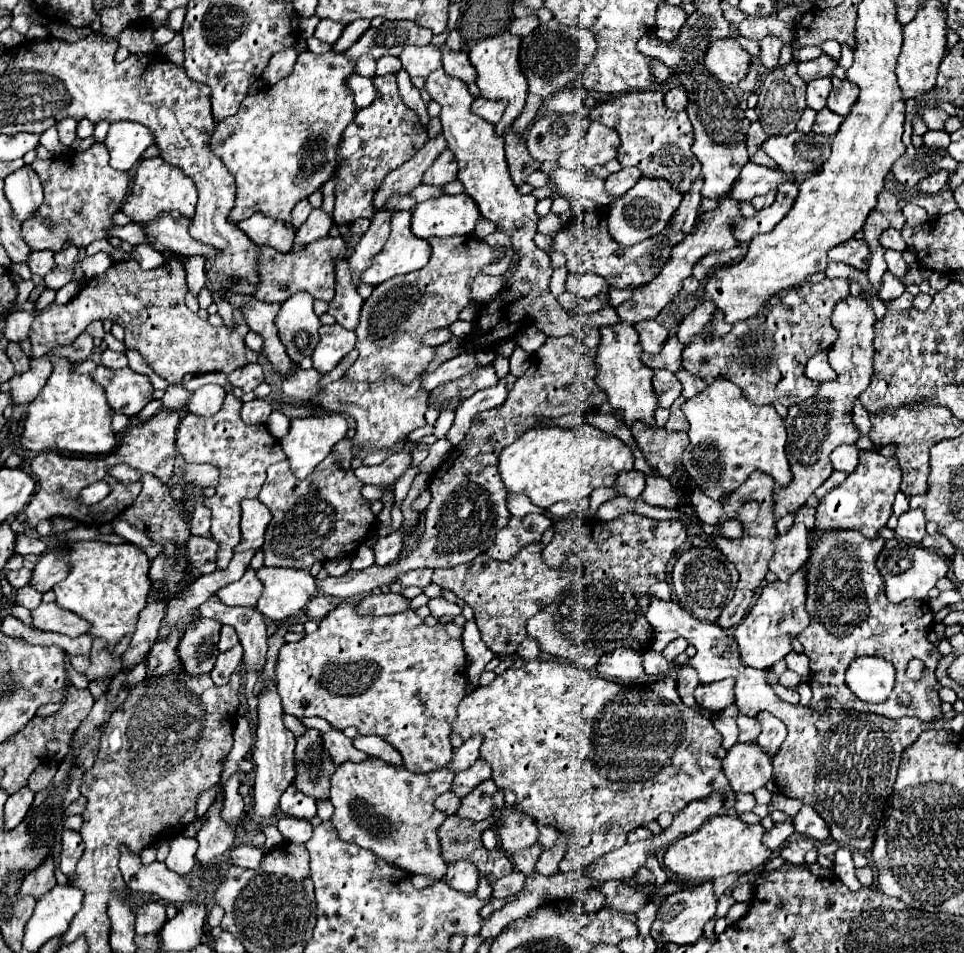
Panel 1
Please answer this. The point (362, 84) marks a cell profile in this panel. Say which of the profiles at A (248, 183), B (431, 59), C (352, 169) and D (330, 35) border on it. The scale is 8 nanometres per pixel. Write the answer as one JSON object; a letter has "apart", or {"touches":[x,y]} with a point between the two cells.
{"A":{"touches":[352,91]},"B":"apart","C":{"touches":[375,98]},"D":"apart"}

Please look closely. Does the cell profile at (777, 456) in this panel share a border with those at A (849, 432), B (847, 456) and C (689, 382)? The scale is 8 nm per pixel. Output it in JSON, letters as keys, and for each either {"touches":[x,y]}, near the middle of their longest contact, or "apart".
{"A":{"touches":[786,456]},"B":"apart","C":{"touches":[698,393]}}

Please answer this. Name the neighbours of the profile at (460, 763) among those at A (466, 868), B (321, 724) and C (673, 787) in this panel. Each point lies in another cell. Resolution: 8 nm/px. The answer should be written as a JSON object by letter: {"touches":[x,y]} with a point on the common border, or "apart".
{"A":"apart","B":"apart","C":{"touches":[481,742]}}

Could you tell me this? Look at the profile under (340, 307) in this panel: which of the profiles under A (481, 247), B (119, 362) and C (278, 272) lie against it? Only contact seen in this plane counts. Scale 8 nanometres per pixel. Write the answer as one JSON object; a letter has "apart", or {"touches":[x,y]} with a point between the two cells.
{"A":{"touches":[359,314]},"B":"apart","C":{"touches":[335,275]}}

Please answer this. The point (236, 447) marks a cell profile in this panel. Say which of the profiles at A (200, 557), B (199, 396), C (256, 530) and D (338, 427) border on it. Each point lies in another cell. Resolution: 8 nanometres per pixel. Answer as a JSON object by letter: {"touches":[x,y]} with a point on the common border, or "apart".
{"A":{"touches":[217,549]},"B":{"touches":[211,414]},"C":{"touches":[240,519]},"D":{"touches":[282,449]}}

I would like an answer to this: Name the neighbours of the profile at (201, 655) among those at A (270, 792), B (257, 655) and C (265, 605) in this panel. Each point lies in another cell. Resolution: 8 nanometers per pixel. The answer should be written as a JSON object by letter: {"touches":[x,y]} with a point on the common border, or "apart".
{"A":"apart","B":{"touches":[212,618]},"C":"apart"}

